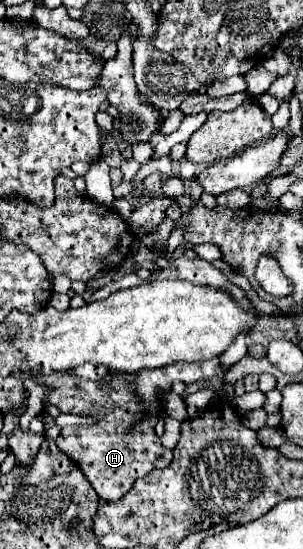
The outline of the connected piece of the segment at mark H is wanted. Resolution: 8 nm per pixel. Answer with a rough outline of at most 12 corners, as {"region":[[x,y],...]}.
{"region":[[220,358],[98,386],[66,372],[34,382],[60,412],[94,416],[56,444],[106,502],[168,468],[154,432],[172,382],[220,374]]}

